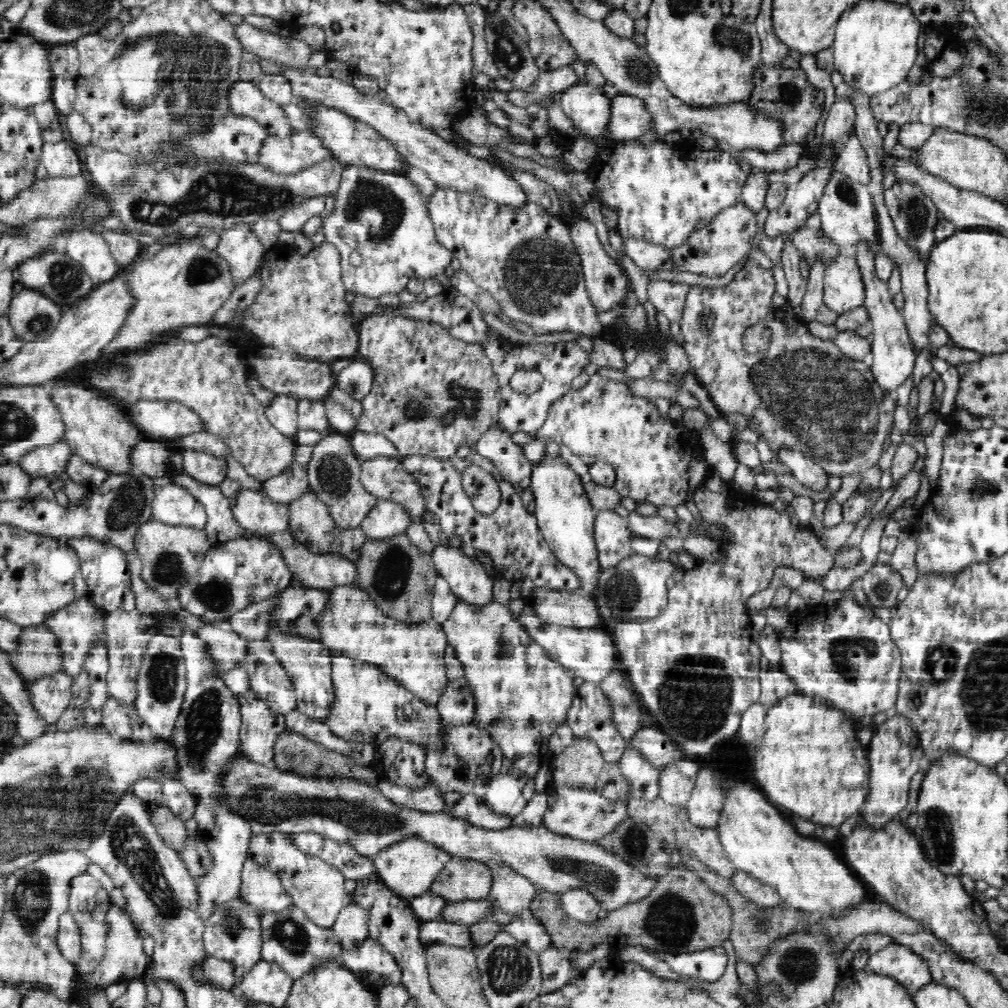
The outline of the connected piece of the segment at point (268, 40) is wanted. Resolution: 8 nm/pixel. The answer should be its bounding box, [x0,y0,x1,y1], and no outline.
[234,23,316,69]

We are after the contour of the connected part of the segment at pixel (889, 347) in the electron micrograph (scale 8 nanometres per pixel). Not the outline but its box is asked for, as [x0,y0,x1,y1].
[856,243,917,394]

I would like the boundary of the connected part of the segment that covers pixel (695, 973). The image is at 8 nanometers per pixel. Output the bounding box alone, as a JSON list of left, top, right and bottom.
[648,946,728,982]

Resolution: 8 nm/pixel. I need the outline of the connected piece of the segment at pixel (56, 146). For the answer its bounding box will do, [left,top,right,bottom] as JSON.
[40,141,82,176]

